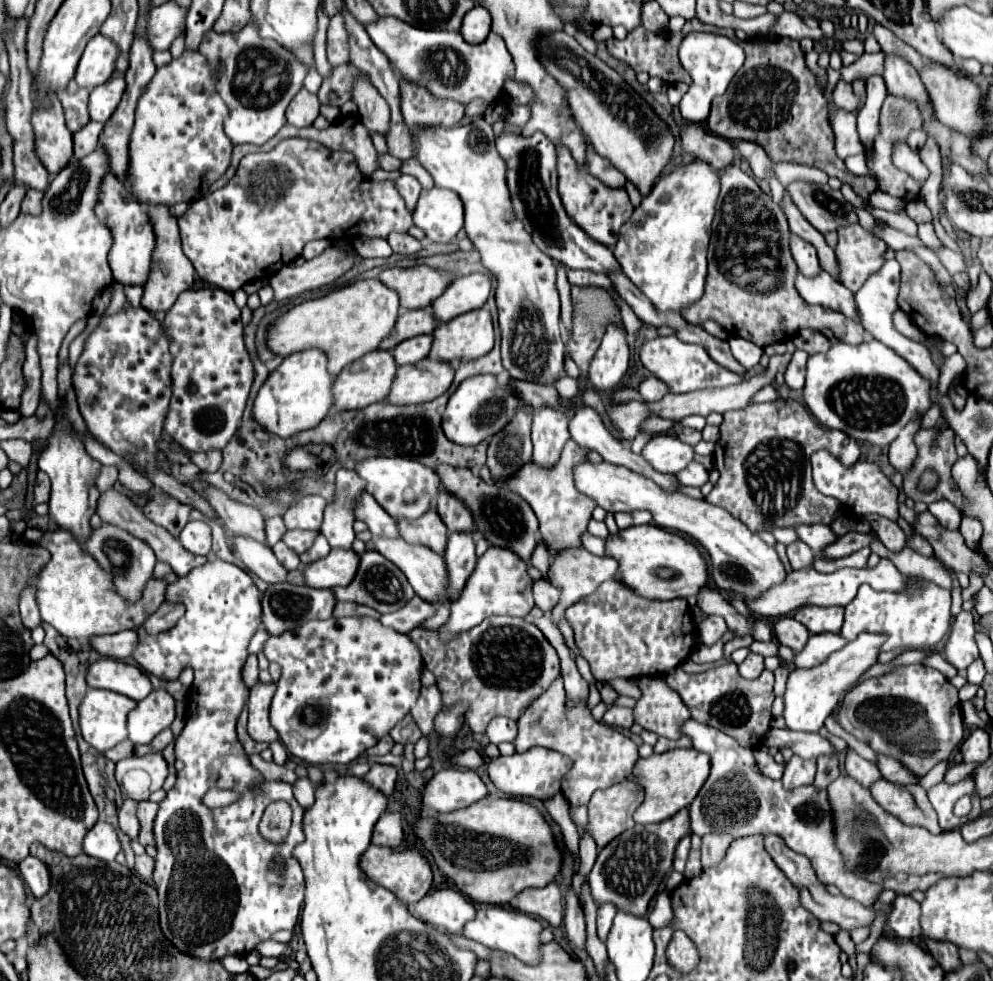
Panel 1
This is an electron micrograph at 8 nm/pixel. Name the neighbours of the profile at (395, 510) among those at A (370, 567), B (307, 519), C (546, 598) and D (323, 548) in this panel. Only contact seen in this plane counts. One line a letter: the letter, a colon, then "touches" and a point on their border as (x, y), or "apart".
A: apart
B: apart
C: apart
D: apart

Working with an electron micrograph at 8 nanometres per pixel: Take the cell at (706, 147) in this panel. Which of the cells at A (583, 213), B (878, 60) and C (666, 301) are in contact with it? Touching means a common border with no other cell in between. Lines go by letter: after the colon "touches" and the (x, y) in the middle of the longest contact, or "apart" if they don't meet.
A: apart
B: apart
C: touches (707, 161)

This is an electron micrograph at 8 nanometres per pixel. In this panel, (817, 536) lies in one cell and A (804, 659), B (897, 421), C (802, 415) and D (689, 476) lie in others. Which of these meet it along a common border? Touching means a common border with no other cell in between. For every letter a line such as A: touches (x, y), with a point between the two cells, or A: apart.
A: apart
B: apart
C: touches (811, 524)
D: apart

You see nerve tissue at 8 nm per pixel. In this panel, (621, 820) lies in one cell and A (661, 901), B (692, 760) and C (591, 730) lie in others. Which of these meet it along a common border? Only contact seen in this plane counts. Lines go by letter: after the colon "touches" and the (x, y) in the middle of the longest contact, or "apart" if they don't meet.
A: apart
B: touches (642, 798)
C: touches (605, 789)

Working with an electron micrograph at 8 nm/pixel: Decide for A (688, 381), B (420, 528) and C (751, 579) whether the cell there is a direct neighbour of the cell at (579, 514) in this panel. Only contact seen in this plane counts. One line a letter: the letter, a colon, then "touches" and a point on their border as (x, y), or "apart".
A: apart
B: apart
C: touches (575, 483)

